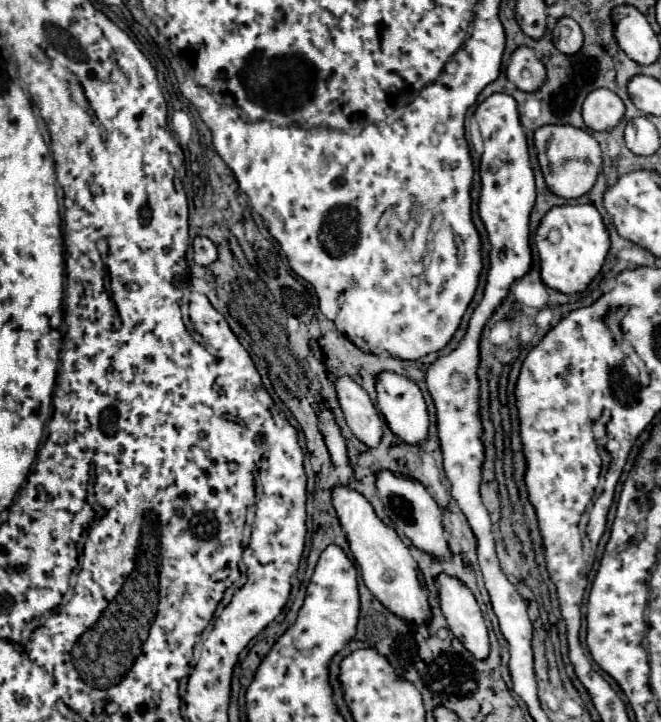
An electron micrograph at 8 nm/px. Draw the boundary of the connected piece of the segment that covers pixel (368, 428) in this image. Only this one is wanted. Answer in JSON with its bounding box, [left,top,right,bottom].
[336,376,382,448]

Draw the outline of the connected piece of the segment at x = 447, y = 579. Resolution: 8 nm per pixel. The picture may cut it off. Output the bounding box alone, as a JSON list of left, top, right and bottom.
[436,574,490,660]

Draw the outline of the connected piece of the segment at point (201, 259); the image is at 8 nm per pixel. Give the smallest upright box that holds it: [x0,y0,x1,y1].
[194,236,218,266]

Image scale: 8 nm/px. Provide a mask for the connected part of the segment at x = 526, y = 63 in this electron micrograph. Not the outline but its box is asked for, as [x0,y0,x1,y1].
[506,46,546,92]

